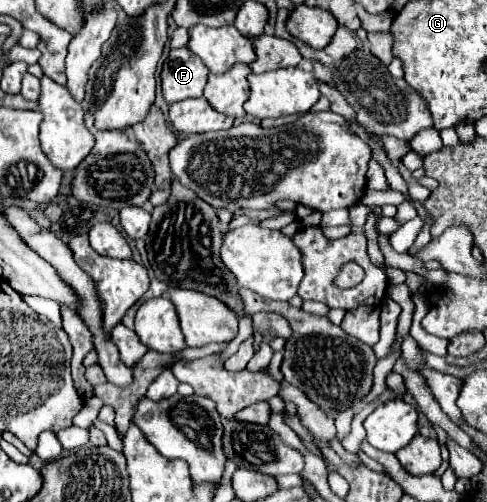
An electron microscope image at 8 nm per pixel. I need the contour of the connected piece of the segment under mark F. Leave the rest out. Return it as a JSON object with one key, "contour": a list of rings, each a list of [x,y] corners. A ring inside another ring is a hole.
{"contour":[[[185,46],[173,48],[161,72],[161,88],[163,88],[165,100],[173,104],[185,98],[203,96],[207,76],[209,76],[209,70],[205,68],[205,64],[197,54],[189,52],[189,48]]]}

